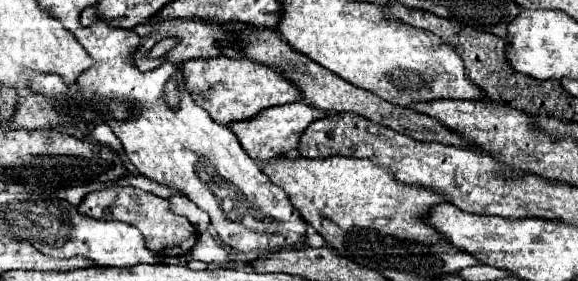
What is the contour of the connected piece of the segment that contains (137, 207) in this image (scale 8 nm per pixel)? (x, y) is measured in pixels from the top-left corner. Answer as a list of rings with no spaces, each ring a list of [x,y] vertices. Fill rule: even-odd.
[[[113,184],[103,190],[91,192],[83,198],[79,208],[81,208],[81,212],[85,212],[87,216],[93,216],[97,220],[119,220],[119,222],[127,222],[127,224],[135,226],[145,236],[149,248],[153,252],[157,252],[159,256],[183,256],[193,248],[193,244],[197,240],[197,232],[191,226],[191,222],[183,216],[173,214],[169,210],[167,198],[159,198],[151,192],[133,188],[133,186]]]

